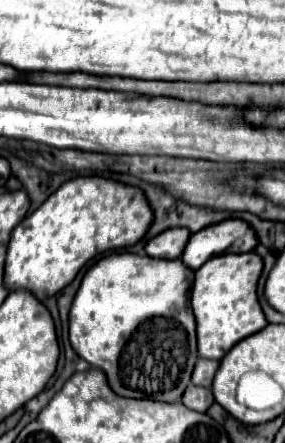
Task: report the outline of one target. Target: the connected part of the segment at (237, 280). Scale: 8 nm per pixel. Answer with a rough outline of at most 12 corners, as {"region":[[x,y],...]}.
{"region":[[221,254],[195,270],[197,354],[221,360],[263,330],[263,262]]}

